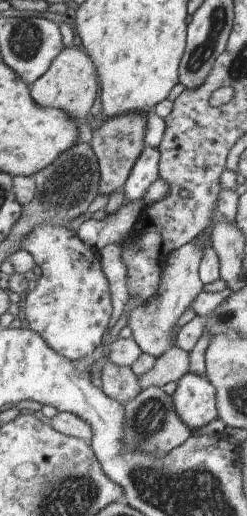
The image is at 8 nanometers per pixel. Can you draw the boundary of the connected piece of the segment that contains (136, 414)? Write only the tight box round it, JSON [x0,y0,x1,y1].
[121,385,190,459]

